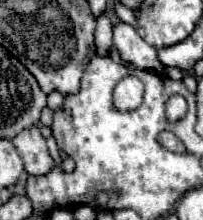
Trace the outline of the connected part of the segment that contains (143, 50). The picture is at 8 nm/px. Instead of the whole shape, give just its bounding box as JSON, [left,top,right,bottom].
[113,22,165,74]

